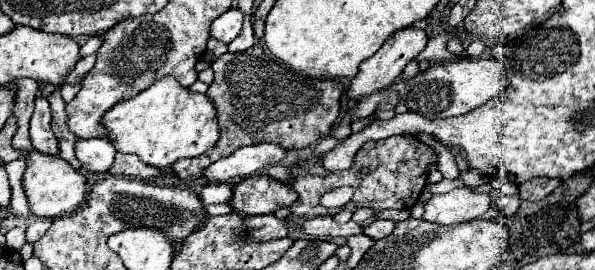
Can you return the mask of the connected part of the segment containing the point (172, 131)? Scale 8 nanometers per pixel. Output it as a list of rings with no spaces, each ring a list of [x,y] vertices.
[[[163,78],[135,98],[115,104],[103,120],[117,150],[137,154],[155,168],[171,168],[173,162],[179,162],[181,158],[201,156],[213,148],[221,136],[217,110],[213,102],[209,102],[209,96],[193,94],[173,78]]]

